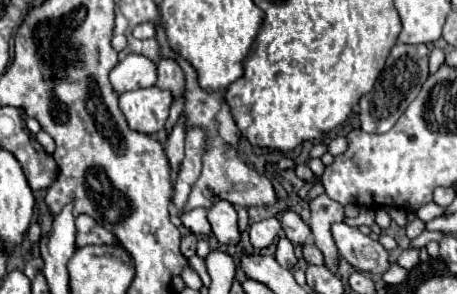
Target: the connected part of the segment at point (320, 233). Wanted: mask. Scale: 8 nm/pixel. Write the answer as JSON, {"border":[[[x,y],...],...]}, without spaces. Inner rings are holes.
{"border":[[[318,195],[308,203],[308,207],[310,207],[310,229],[312,229],[314,243],[324,255],[324,265],[332,273],[336,273],[340,263],[340,253],[332,239],[330,225],[334,221],[344,221],[344,207],[332,201],[328,195]]]}

